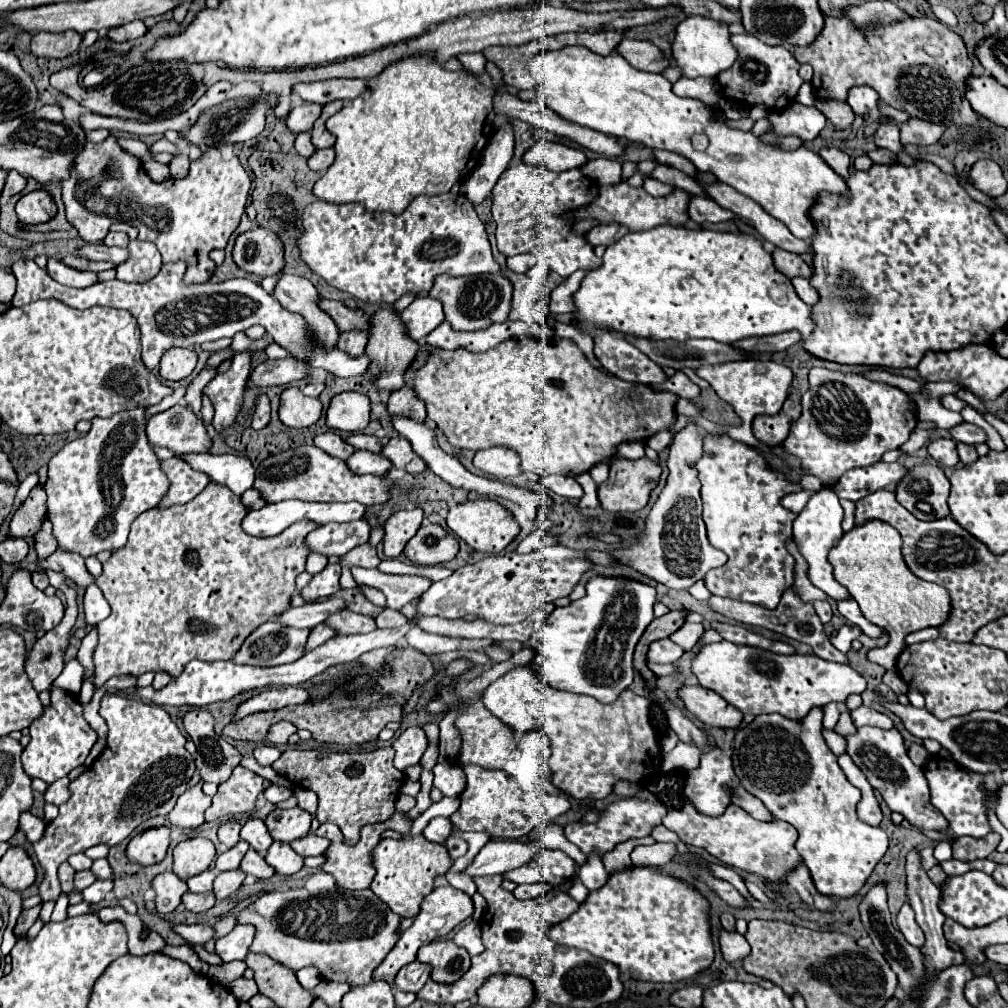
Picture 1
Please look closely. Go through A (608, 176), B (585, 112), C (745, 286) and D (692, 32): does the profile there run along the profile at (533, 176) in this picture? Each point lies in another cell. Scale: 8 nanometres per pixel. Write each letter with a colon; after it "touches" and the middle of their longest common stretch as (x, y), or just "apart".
A: touches (587, 177)
B: apart
C: touches (597, 267)
D: apart

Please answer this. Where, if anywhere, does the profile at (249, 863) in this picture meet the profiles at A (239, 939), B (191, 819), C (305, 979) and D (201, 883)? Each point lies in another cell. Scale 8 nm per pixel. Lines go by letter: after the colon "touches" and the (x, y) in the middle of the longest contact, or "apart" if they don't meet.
A: apart
B: apart
C: apart
D: apart

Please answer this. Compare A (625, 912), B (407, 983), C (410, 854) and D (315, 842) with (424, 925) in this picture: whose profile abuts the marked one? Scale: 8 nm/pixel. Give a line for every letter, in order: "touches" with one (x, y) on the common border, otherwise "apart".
A: apart
B: touches (399, 970)
C: touches (423, 899)
D: apart

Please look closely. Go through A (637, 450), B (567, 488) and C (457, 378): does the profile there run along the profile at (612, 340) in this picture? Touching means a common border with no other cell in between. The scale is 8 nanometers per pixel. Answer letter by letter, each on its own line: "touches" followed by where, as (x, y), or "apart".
A: apart
B: apart
C: touches (626, 380)

